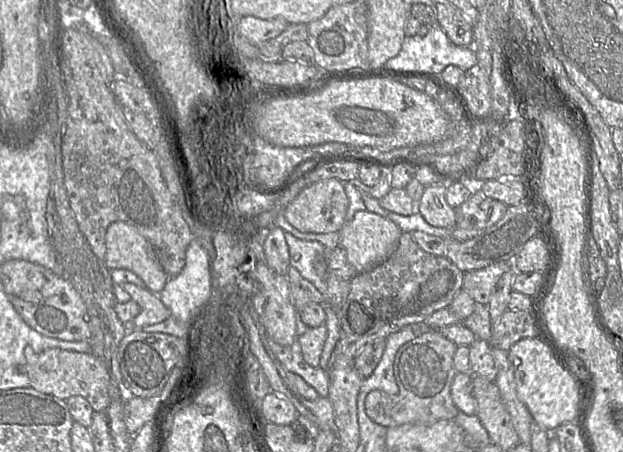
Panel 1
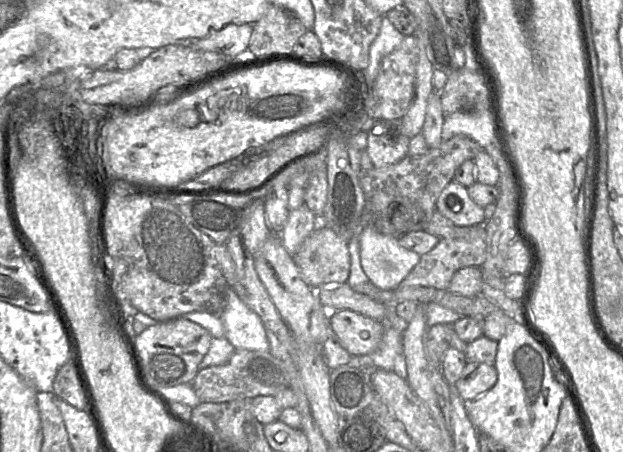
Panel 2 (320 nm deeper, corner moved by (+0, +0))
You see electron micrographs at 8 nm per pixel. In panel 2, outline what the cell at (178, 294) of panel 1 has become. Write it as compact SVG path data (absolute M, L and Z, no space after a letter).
M232 288L226 289L225 307L220 316L225 328L225 338L234 346L235 350L269 352L269 342L260 317L241 301Z

